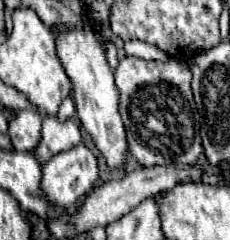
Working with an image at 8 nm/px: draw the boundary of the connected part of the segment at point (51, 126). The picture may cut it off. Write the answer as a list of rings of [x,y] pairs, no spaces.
[[[44,117],[42,119],[42,139],[36,149],[32,149],[32,155],[36,161],[46,163],[52,155],[72,149],[80,143],[80,129],[74,123],[74,119],[68,119],[60,123],[56,117]]]

